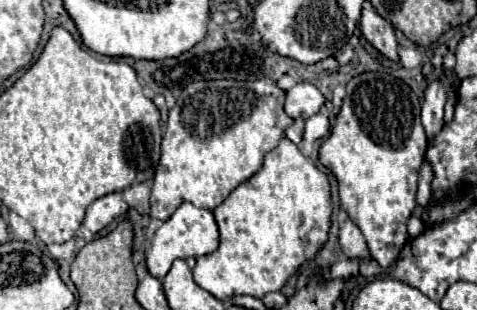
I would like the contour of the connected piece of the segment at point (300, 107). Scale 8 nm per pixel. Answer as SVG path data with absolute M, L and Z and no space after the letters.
M298 83L286 93L286 113L292 119L308 119L320 111L324 95L312 83Z

